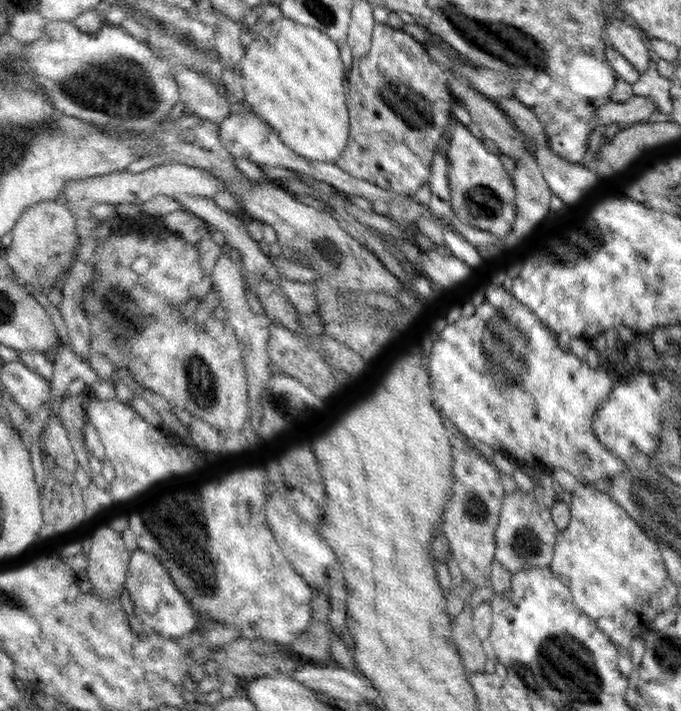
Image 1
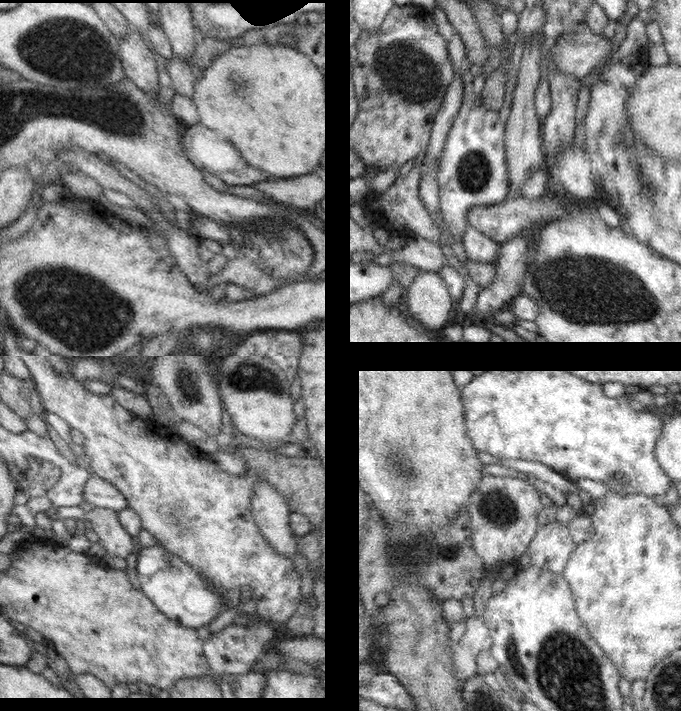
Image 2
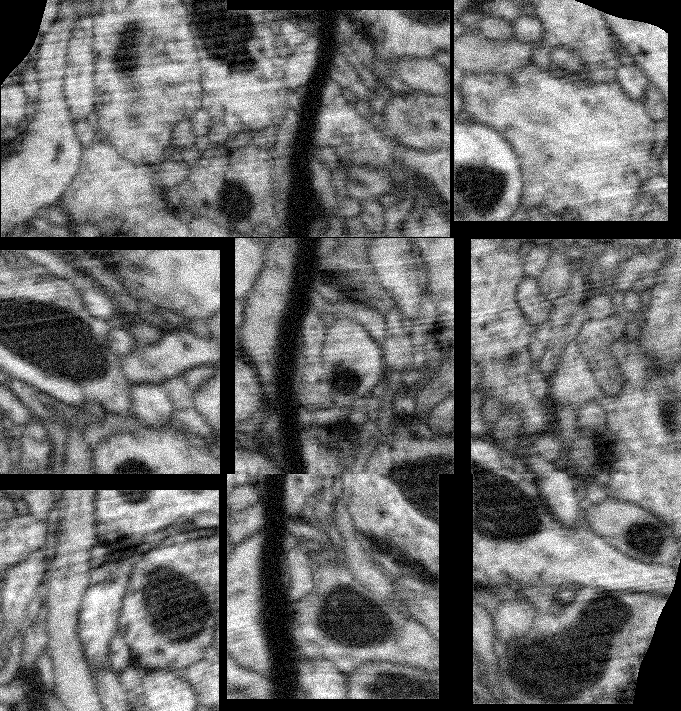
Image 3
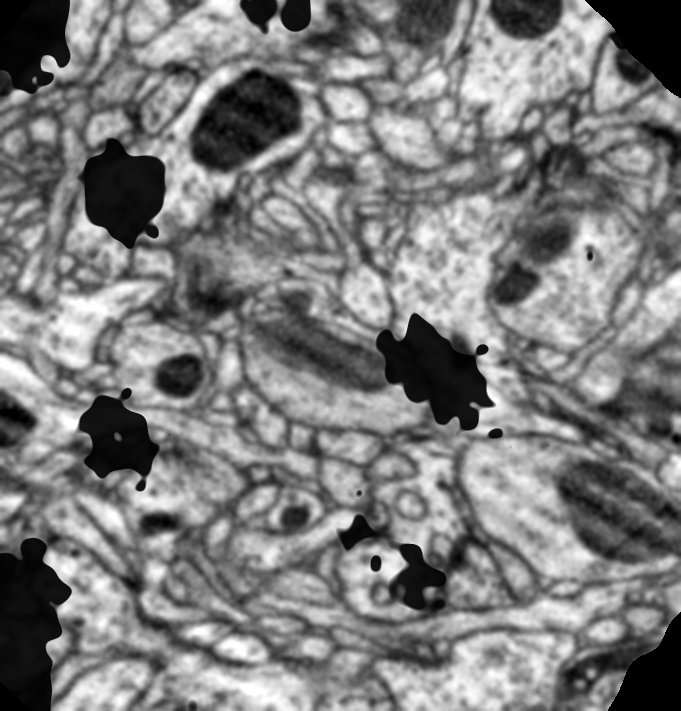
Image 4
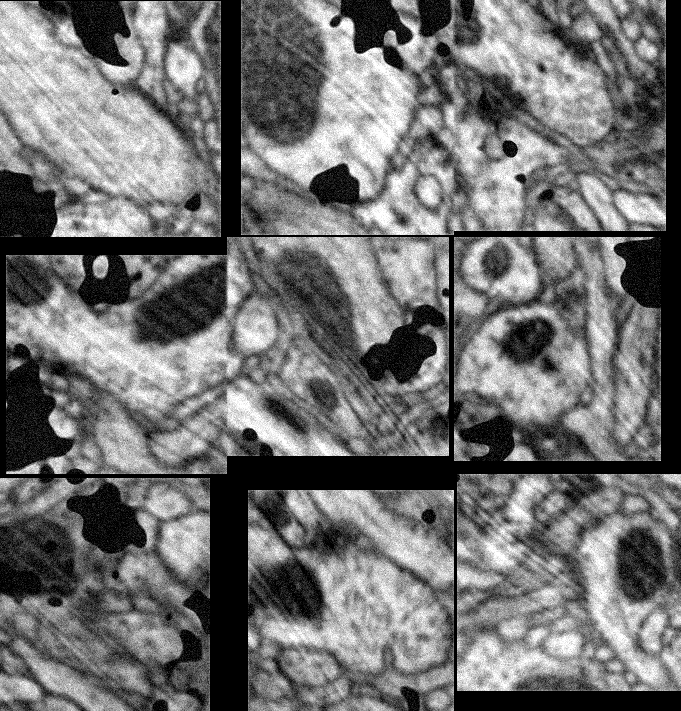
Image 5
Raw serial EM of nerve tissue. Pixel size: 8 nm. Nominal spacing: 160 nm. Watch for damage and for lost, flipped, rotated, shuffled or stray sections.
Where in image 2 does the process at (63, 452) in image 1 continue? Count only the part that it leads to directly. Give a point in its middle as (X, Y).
(21, 397)

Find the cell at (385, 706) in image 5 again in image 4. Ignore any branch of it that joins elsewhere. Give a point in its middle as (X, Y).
(110, 125)

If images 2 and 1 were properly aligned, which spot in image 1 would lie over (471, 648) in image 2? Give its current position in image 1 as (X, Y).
(466, 649)

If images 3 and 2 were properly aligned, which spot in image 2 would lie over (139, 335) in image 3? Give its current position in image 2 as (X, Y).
(510, 323)

